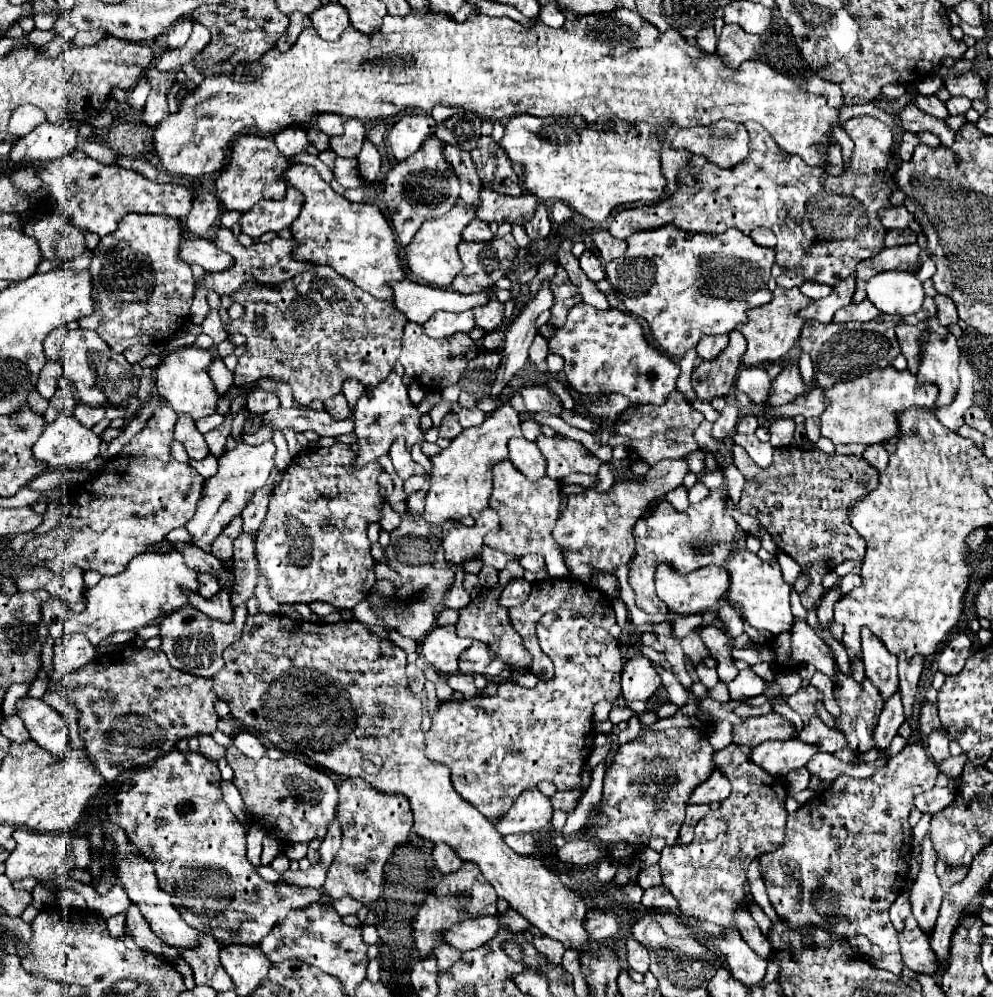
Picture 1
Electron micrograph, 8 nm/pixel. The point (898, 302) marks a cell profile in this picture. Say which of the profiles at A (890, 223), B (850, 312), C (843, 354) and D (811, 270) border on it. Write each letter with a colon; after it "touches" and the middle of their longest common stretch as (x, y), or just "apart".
A: apart
B: touches (874, 305)
C: touches (907, 315)
D: apart

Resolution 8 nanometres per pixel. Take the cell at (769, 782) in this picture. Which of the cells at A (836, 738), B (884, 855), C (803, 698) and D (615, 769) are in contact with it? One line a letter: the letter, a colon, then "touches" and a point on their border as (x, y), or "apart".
A: apart
B: touches (781, 842)
C: apart
D: touches (713, 760)

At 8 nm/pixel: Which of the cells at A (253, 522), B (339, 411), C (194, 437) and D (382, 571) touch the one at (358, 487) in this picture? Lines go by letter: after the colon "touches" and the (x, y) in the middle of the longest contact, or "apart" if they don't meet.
A: touches (266, 511)
B: apart
C: apart
D: touches (374, 570)

